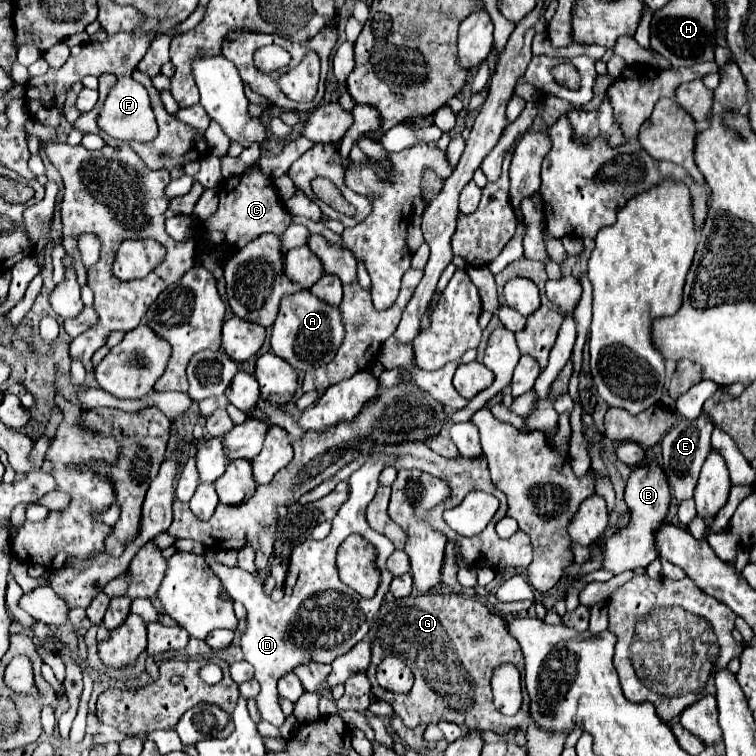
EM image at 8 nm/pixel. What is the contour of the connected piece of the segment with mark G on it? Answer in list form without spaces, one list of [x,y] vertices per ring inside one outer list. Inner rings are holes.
[[[433,592],[405,596],[381,606],[381,618],[373,626],[369,638],[373,646],[373,660],[367,668],[371,692],[375,698],[389,702],[407,728],[445,720],[479,732],[491,730],[495,734],[515,734],[529,726],[527,694],[523,708],[511,718],[501,716],[493,706],[489,680],[495,666],[511,662],[517,668],[523,668],[523,652],[517,640],[507,634],[507,622],[489,612],[481,602],[457,594]],[[385,656],[401,658],[411,668],[415,686],[407,694],[393,694],[377,684],[375,672]]]

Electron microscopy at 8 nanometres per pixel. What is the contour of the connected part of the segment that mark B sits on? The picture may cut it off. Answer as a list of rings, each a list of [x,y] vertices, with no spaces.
[[[651,462],[649,466],[635,468],[627,480],[625,502],[629,506],[629,524],[625,528],[621,528],[617,534],[613,534],[605,544],[603,568],[611,570],[615,574],[621,574],[625,570],[633,570],[639,566],[645,568],[645,566],[649,566],[649,562],[659,558],[657,546],[655,546],[655,532],[661,524],[667,522],[665,516],[667,516],[667,510],[671,504],[671,492],[669,492],[665,472],[655,462]]]

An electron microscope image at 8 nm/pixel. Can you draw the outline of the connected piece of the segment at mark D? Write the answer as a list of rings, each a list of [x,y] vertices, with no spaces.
[[[367,458],[365,464],[355,474],[351,474],[349,500],[341,506],[341,510],[333,518],[331,534],[325,540],[309,538],[293,550],[285,578],[285,596],[279,602],[273,602],[266,596],[264,584],[257,581],[252,574],[245,572],[239,566],[225,566],[215,562],[213,550],[205,552],[205,562],[219,576],[225,590],[231,594],[233,600],[243,602],[243,606],[247,608],[247,628],[241,636],[241,650],[243,650],[243,660],[247,660],[255,668],[255,678],[261,686],[261,692],[255,696],[261,720],[267,720],[275,726],[281,726],[285,722],[285,714],[279,706],[279,696],[277,696],[277,680],[285,676],[285,672],[291,672],[293,668],[309,660],[319,664],[331,664],[335,656],[341,656],[343,652],[349,652],[355,644],[359,644],[371,628],[373,612],[377,612],[387,592],[379,588],[377,594],[371,600],[367,600],[361,598],[357,592],[349,592],[349,588],[343,586],[345,598],[341,598],[341,580],[337,576],[335,556],[337,548],[349,534],[361,534],[377,548],[377,566],[381,570],[385,568],[385,560],[395,548],[379,532],[373,532],[373,528],[365,520],[365,508],[373,500],[379,484],[375,480],[379,478],[385,466],[387,462],[383,458],[381,460]]]

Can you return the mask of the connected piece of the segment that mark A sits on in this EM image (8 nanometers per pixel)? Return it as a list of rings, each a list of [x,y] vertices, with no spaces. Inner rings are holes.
[[[301,290],[281,300],[279,316],[273,324],[271,350],[275,356],[289,362],[297,372],[307,372],[325,366],[329,360],[333,360],[341,342],[343,342],[343,324],[337,306],[317,300],[317,296],[313,296],[309,290]]]

